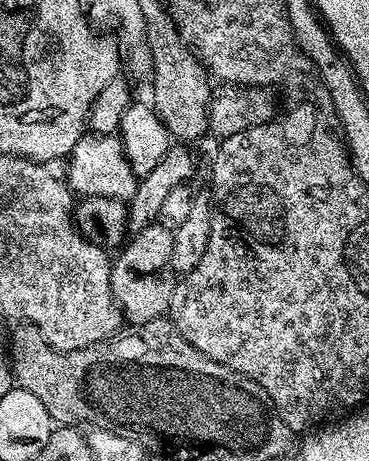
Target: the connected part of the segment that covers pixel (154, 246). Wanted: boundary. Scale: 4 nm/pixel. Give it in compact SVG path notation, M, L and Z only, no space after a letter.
M152 223L145 228L138 230L125 244L124 247L118 252L119 258L116 256L112 260L112 267L110 273L110 287L111 295L114 298L117 306L120 308L122 316L131 321L130 324L141 325L149 322L154 318L164 316L171 305L172 299L172 284L165 283L159 276L153 274L163 267L170 264L172 255L172 243L174 232L164 224Z

